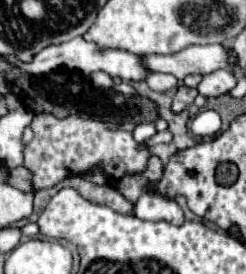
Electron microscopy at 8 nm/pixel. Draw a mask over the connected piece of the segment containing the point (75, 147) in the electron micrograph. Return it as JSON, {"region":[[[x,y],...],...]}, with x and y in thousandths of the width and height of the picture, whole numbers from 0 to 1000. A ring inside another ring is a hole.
{"region":[[[207,412],[142,420],[126,442],[134,515],[102,536],[93,602],[134,631],[142,697],[232,675],[248,653],[289,639],[337,639],[378,617],[411,617],[443,668],[484,668],[508,639],[581,631],[614,551],[541,507],[533,478],[484,471],[476,449],[337,434],[321,420],[280,420],[232,434]]]}

